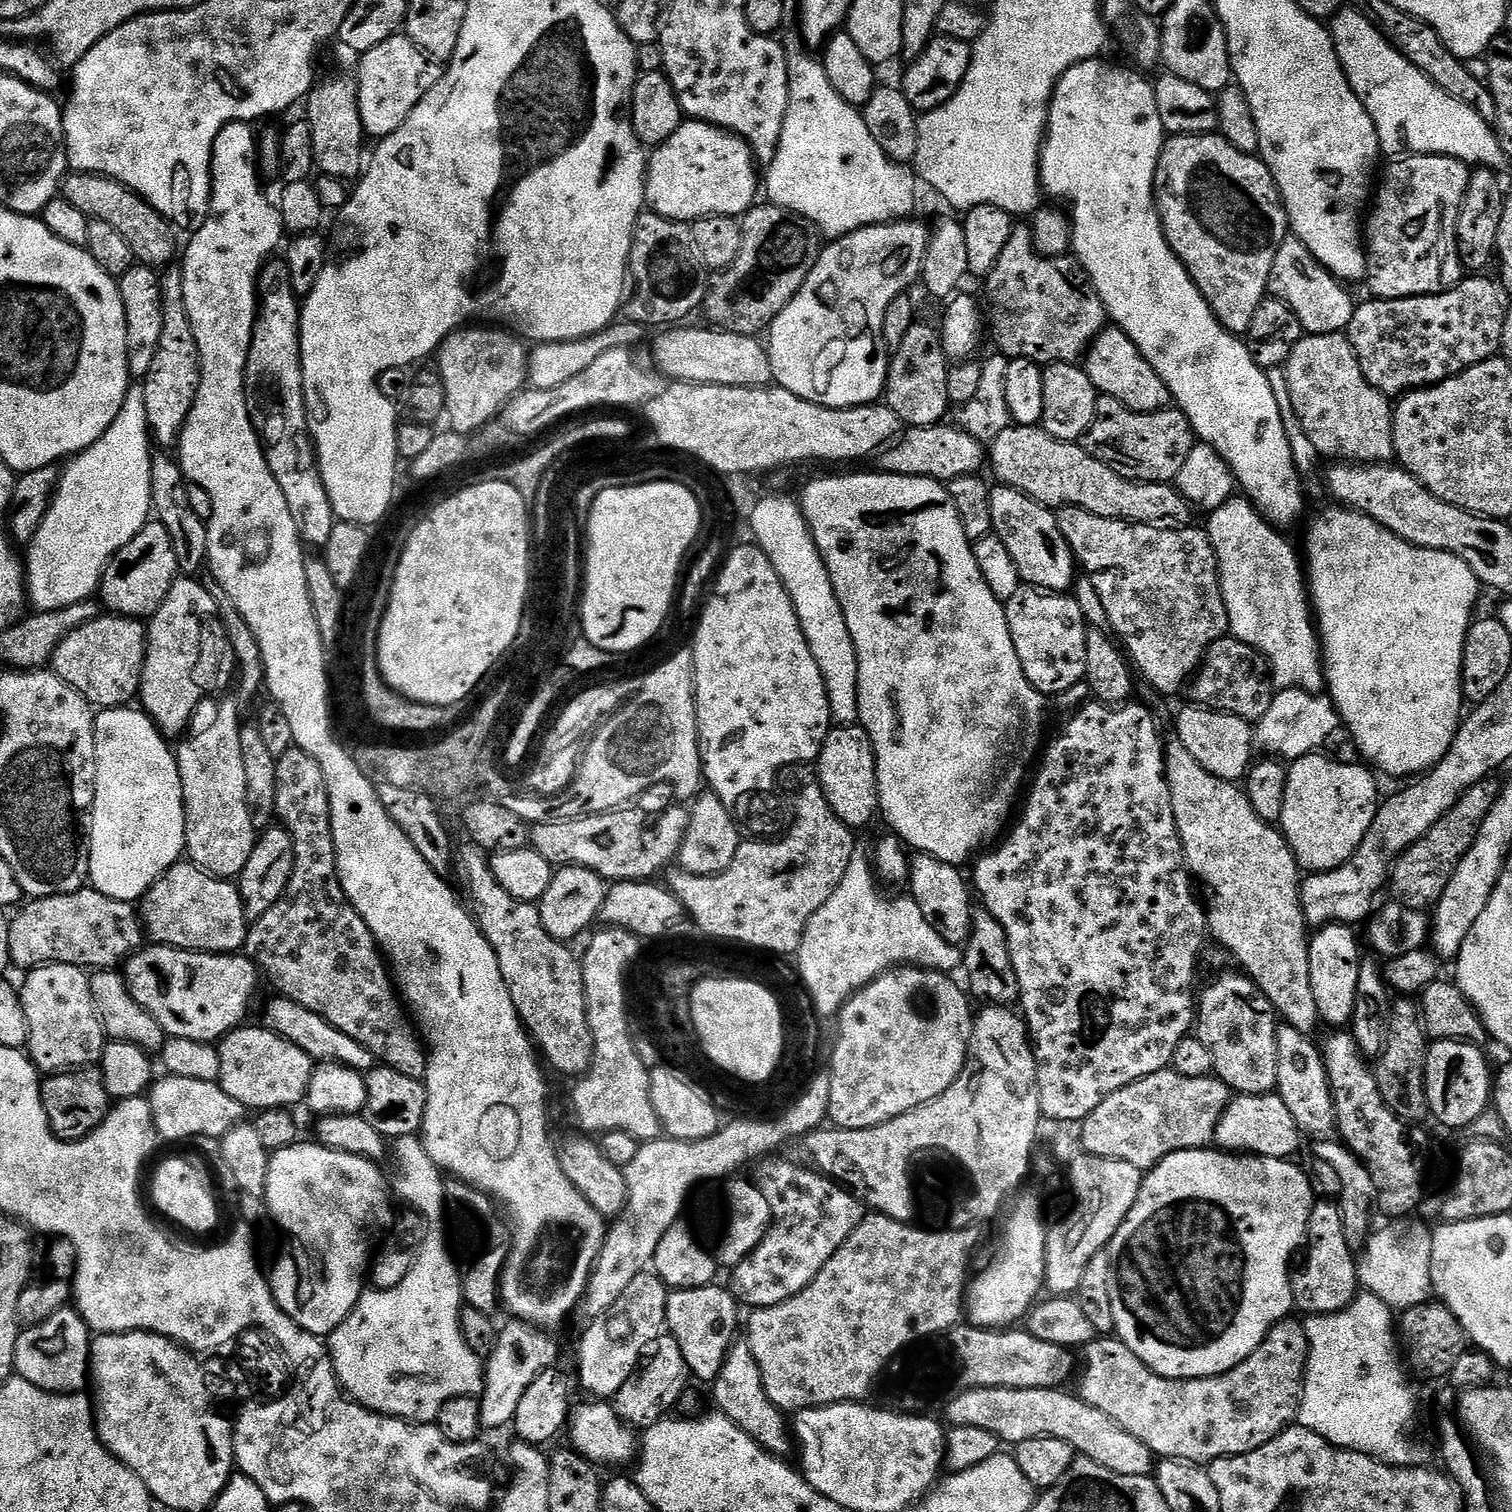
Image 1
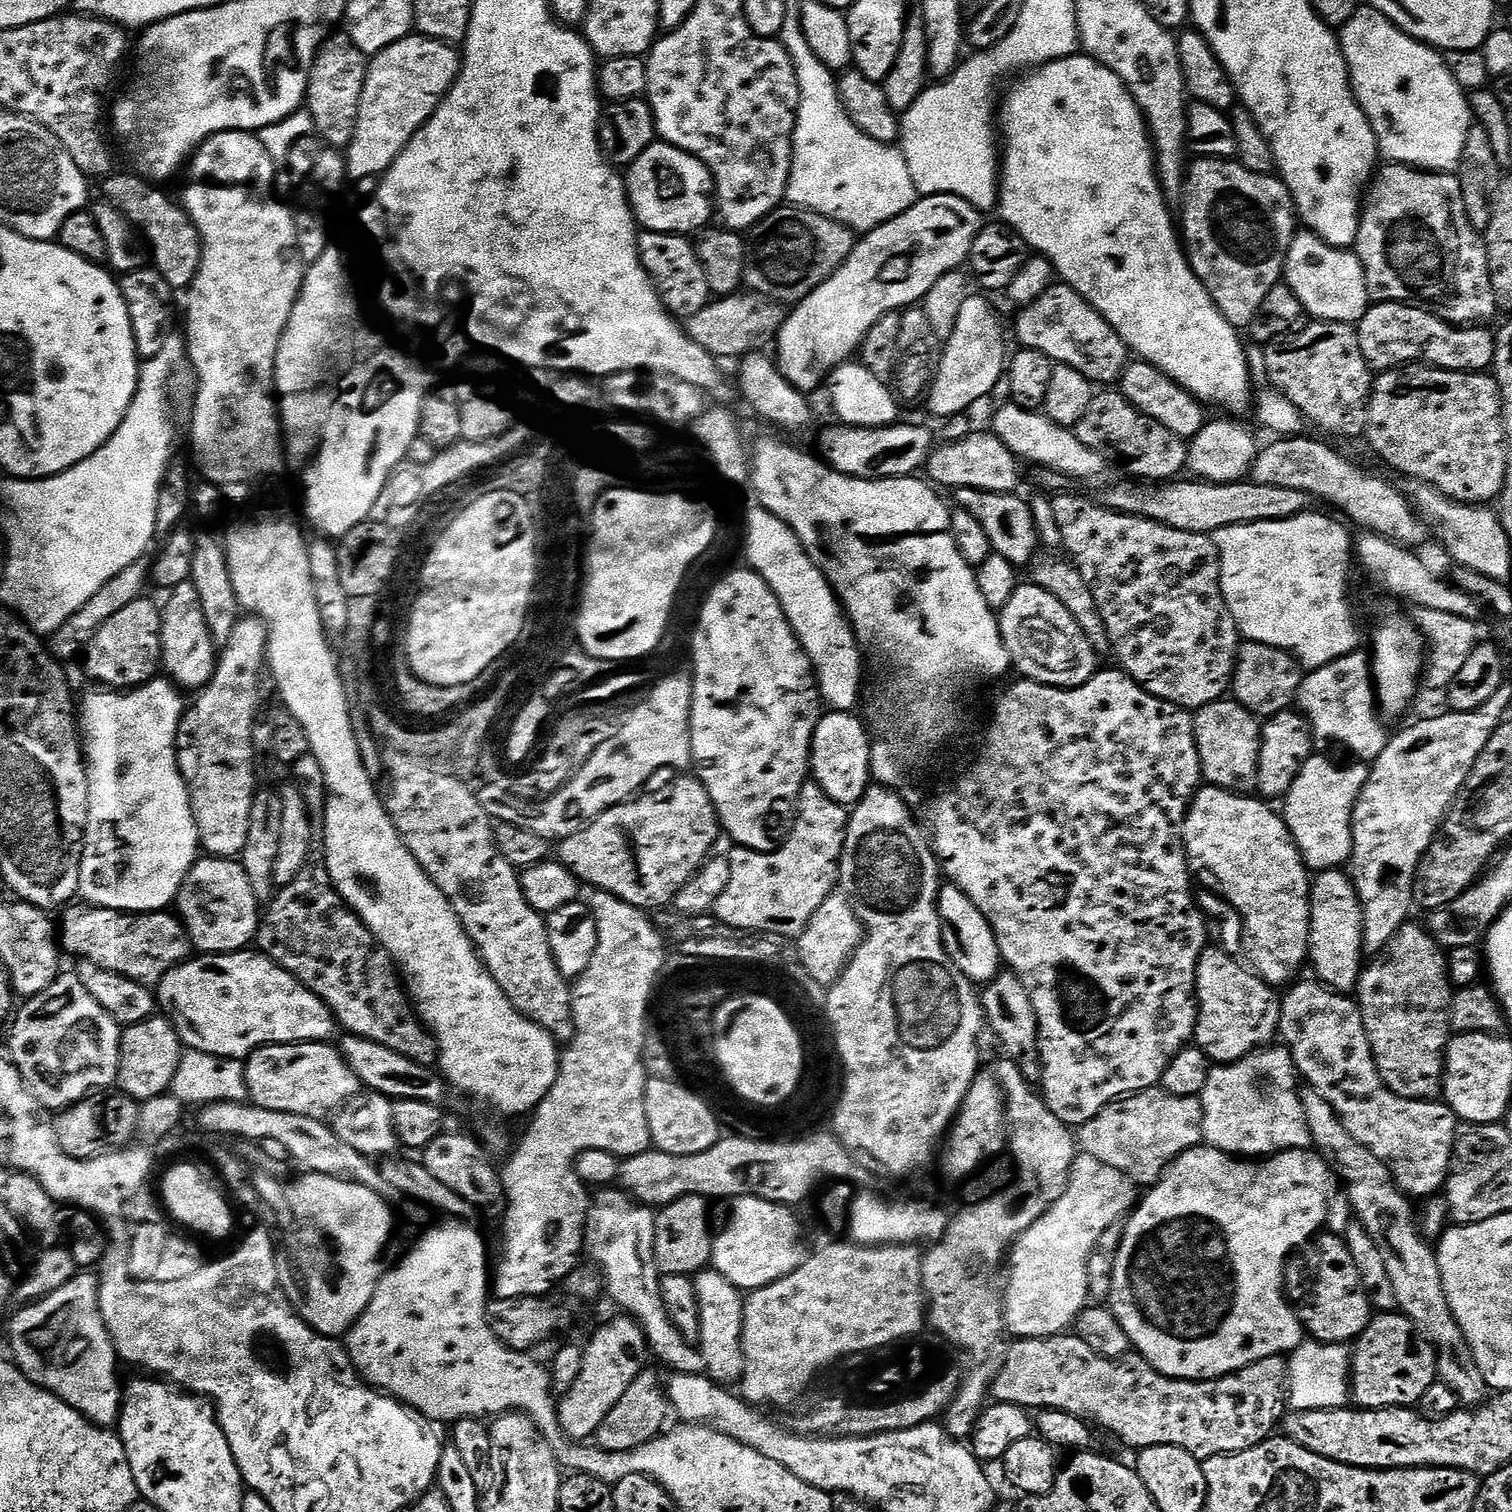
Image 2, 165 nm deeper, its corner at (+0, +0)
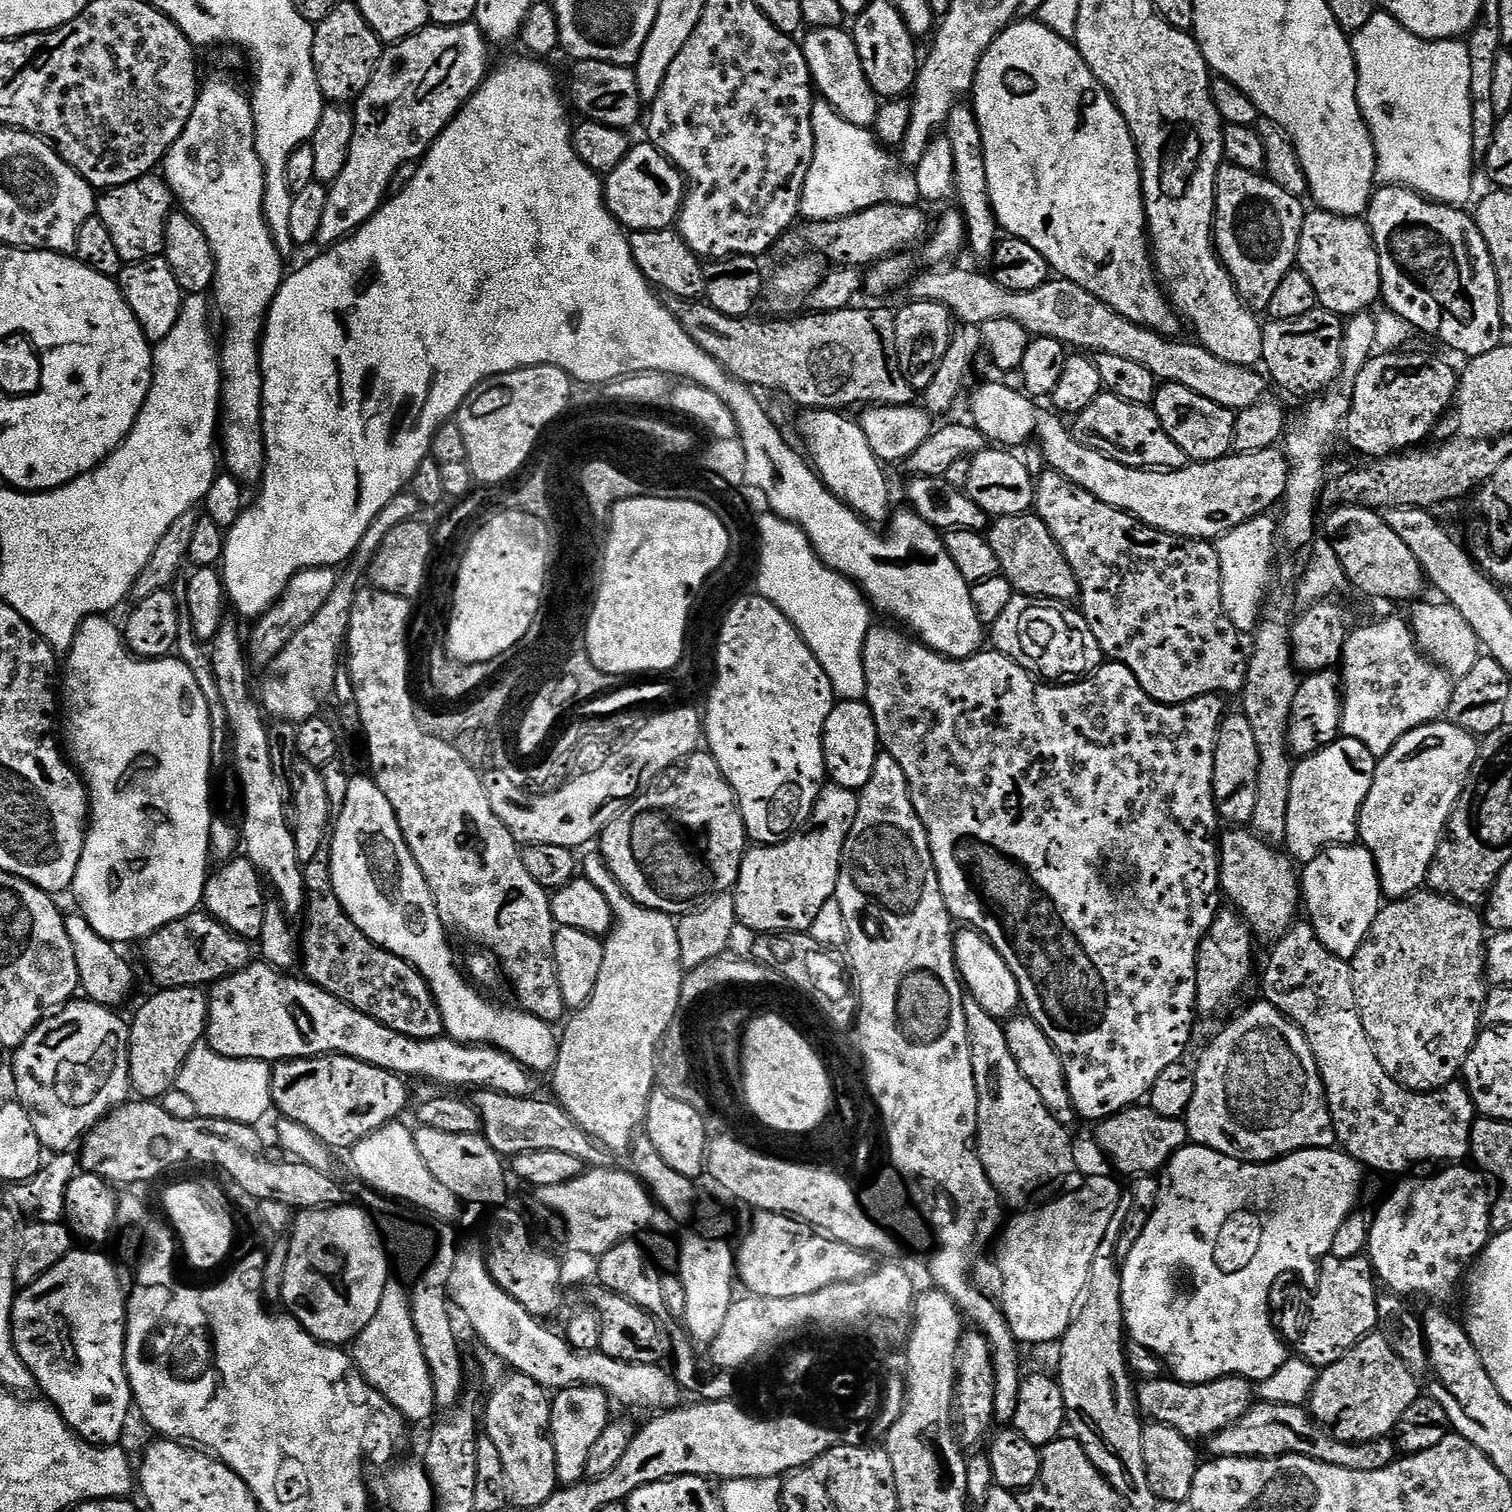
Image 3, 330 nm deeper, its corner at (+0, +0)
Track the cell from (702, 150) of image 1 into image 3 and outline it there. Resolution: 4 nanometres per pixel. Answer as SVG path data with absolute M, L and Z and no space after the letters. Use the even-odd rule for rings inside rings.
M647 142L633 143L629 147L626 158L622 158L622 162L618 162L618 166L614 166L614 170L607 173L603 186L605 204L612 211L617 222L632 232L672 228L677 223L686 191L686 181L680 175L676 165L669 162L653 144Z

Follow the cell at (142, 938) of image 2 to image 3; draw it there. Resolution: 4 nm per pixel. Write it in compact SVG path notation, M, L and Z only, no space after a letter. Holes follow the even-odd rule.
M204 910L191 912L162 926L145 938L142 948L148 976L160 990L211 986L216 981L242 970L254 956L249 941L222 926ZM248 948L251 948L252 952Z

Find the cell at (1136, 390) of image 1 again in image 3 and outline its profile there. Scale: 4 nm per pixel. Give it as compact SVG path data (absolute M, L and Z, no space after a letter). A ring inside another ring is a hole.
M1161 383L1157 387L1150 407L1158 422L1162 422L1162 430L1166 430L1166 434L1170 434L1174 442L1178 442L1179 448L1188 455L1189 461L1205 464L1211 460L1221 460L1233 451L1235 411L1223 408L1186 386L1171 383Z

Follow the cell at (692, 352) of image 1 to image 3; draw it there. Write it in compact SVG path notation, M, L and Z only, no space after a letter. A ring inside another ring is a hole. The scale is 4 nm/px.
M804 410L800 416L800 436L808 440L808 452L811 467L816 469L823 484L826 485L841 502L850 510L854 511L861 519L868 521L873 526L887 521L890 516L888 512L888 480L884 477L885 465L881 463L874 451L871 450L869 442L863 433L861 425L854 419L847 420L845 413L840 410Z

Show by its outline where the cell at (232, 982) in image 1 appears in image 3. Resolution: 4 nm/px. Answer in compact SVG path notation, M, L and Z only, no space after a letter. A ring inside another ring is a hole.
M250 962L242 970L238 970L234 974L230 974L226 978L216 981L211 985L208 992L208 1026L206 1029L206 1044L207 1047L213 1048L218 1054L222 1054L226 1058L234 1058L235 1060L267 1060L269 1062L279 1062L281 1060L306 1060L310 1056L349 1056L355 1060L366 1062L375 1068L381 1068L387 1072L395 1072L397 1076L411 1078L417 1076L415 1079L420 1082L431 1082L437 1086L443 1086L448 1090L460 1090L456 1088L472 1088L471 1090L483 1090L485 1092L501 1092L502 1094L510 1094L511 1096L530 1096L537 1090L534 1081L533 1073L528 1069L520 1067L514 1060L508 1059L503 1052L499 1050L489 1050L484 1046L469 1046L466 1044L457 1044L454 1040L441 1038L438 1040L415 1040L414 1038L406 1038L402 1034L398 1034L382 1026L380 1022L362 1014L358 1010L354 1010L346 1002L342 1002L338 998L334 998L326 990L322 990L317 984L312 983L307 978L299 978L295 980L294 975L285 974L283 971L277 971L271 965L265 962Z

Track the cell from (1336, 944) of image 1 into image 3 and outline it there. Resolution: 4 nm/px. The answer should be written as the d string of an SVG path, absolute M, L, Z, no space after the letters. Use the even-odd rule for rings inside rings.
M1355 843L1342 844L1325 848L1302 868L1302 908L1308 916L1307 923L1316 931L1322 946L1337 956L1339 960L1351 960L1358 954L1370 926L1374 926L1374 918L1382 907L1382 893L1380 880L1376 874L1376 864L1372 855L1362 846Z

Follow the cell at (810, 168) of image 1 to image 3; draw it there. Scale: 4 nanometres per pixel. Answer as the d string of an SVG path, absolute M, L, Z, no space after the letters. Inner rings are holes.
M817 99L812 106L812 129L814 130L814 158L804 179L804 189L800 199L800 216L805 221L841 220L843 216L873 208L878 204L914 206L919 203L915 177L909 175L906 177L898 170L895 157L879 144L869 129L846 122L846 118L839 116L825 100L821 99Z

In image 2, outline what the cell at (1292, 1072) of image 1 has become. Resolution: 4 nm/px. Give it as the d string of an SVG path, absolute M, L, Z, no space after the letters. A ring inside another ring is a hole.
M1305 1087L1300 1093L1300 1101L1302 1110L1306 1110L1306 1126L1310 1126L1312 1148L1324 1157L1339 1179L1341 1176L1348 1183L1346 1193L1355 1219L1382 1252L1399 1311L1409 1316L1435 1344L1439 1379L1452 1388L1463 1403L1464 1400L1468 1403L1465 1405L1483 1405L1490 1396L1488 1383L1476 1365L1466 1334L1462 1334L1450 1310L1450 1302L1446 1300L1446 1290L1442 1286L1442 1270L1438 1270L1438 1258L1418 1223L1417 1209L1416 1212L1412 1209L1413 1201L1396 1185L1396 1179L1387 1166L1346 1134L1346 1126L1342 1126L1338 1114L1334 1114L1330 1102L1326 1102L1322 1094Z

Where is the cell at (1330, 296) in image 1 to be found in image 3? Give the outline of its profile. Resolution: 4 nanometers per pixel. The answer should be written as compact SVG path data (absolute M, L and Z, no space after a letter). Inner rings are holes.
M1319 210L1305 211L1300 241L1296 247L1295 267L1310 280L1316 295L1316 303L1341 318L1351 318L1367 313L1372 303L1381 299L1380 267L1372 235L1363 219L1350 216L1335 216Z

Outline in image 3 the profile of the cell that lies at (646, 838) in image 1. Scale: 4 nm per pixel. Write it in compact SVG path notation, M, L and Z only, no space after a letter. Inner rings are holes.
M697 750L691 752L685 760L681 760L678 770L669 771L663 776L657 776L632 803L619 812L598 837L598 855L603 858L612 877L622 886L622 890L644 908L650 910L658 910L665 912L668 916L679 918L685 916L688 912L694 912L696 909L707 904L708 901L716 896L722 896L731 893L736 886L736 879L740 873L742 866L742 858L746 849L749 847L750 841L748 831L744 829L744 819L740 813L740 807L736 805L736 795L731 786L726 782L726 778L718 770L718 762L714 762L714 758L706 750Z

